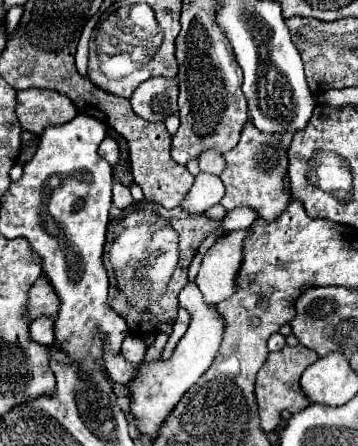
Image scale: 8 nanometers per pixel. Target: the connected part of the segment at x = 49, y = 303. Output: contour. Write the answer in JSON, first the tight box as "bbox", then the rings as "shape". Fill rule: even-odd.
{"bbox":[29,275,59,319],"shape":[[[41,275],[29,291],[29,317],[31,319],[39,315],[55,317],[57,311],[59,311],[59,297],[55,297],[55,289],[51,289],[47,277]]]}

